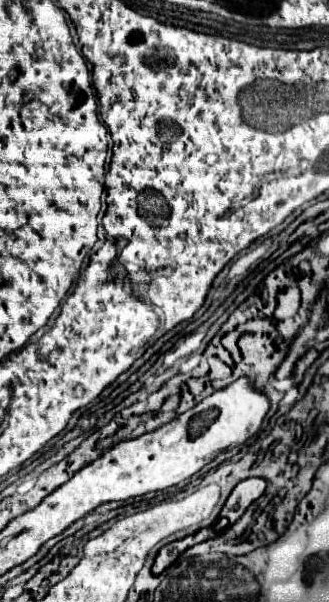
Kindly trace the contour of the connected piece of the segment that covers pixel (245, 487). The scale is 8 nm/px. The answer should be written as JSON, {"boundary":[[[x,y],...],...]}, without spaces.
{"boundary":[[[247,478],[247,480],[239,482],[239,484],[233,488],[231,496],[227,498],[227,502],[225,502],[223,510],[221,510],[221,516],[225,516],[231,524],[235,524],[235,522],[243,516],[243,512],[245,512],[259,496],[263,496],[265,488],[267,488],[267,482],[265,482],[263,478]]]}

